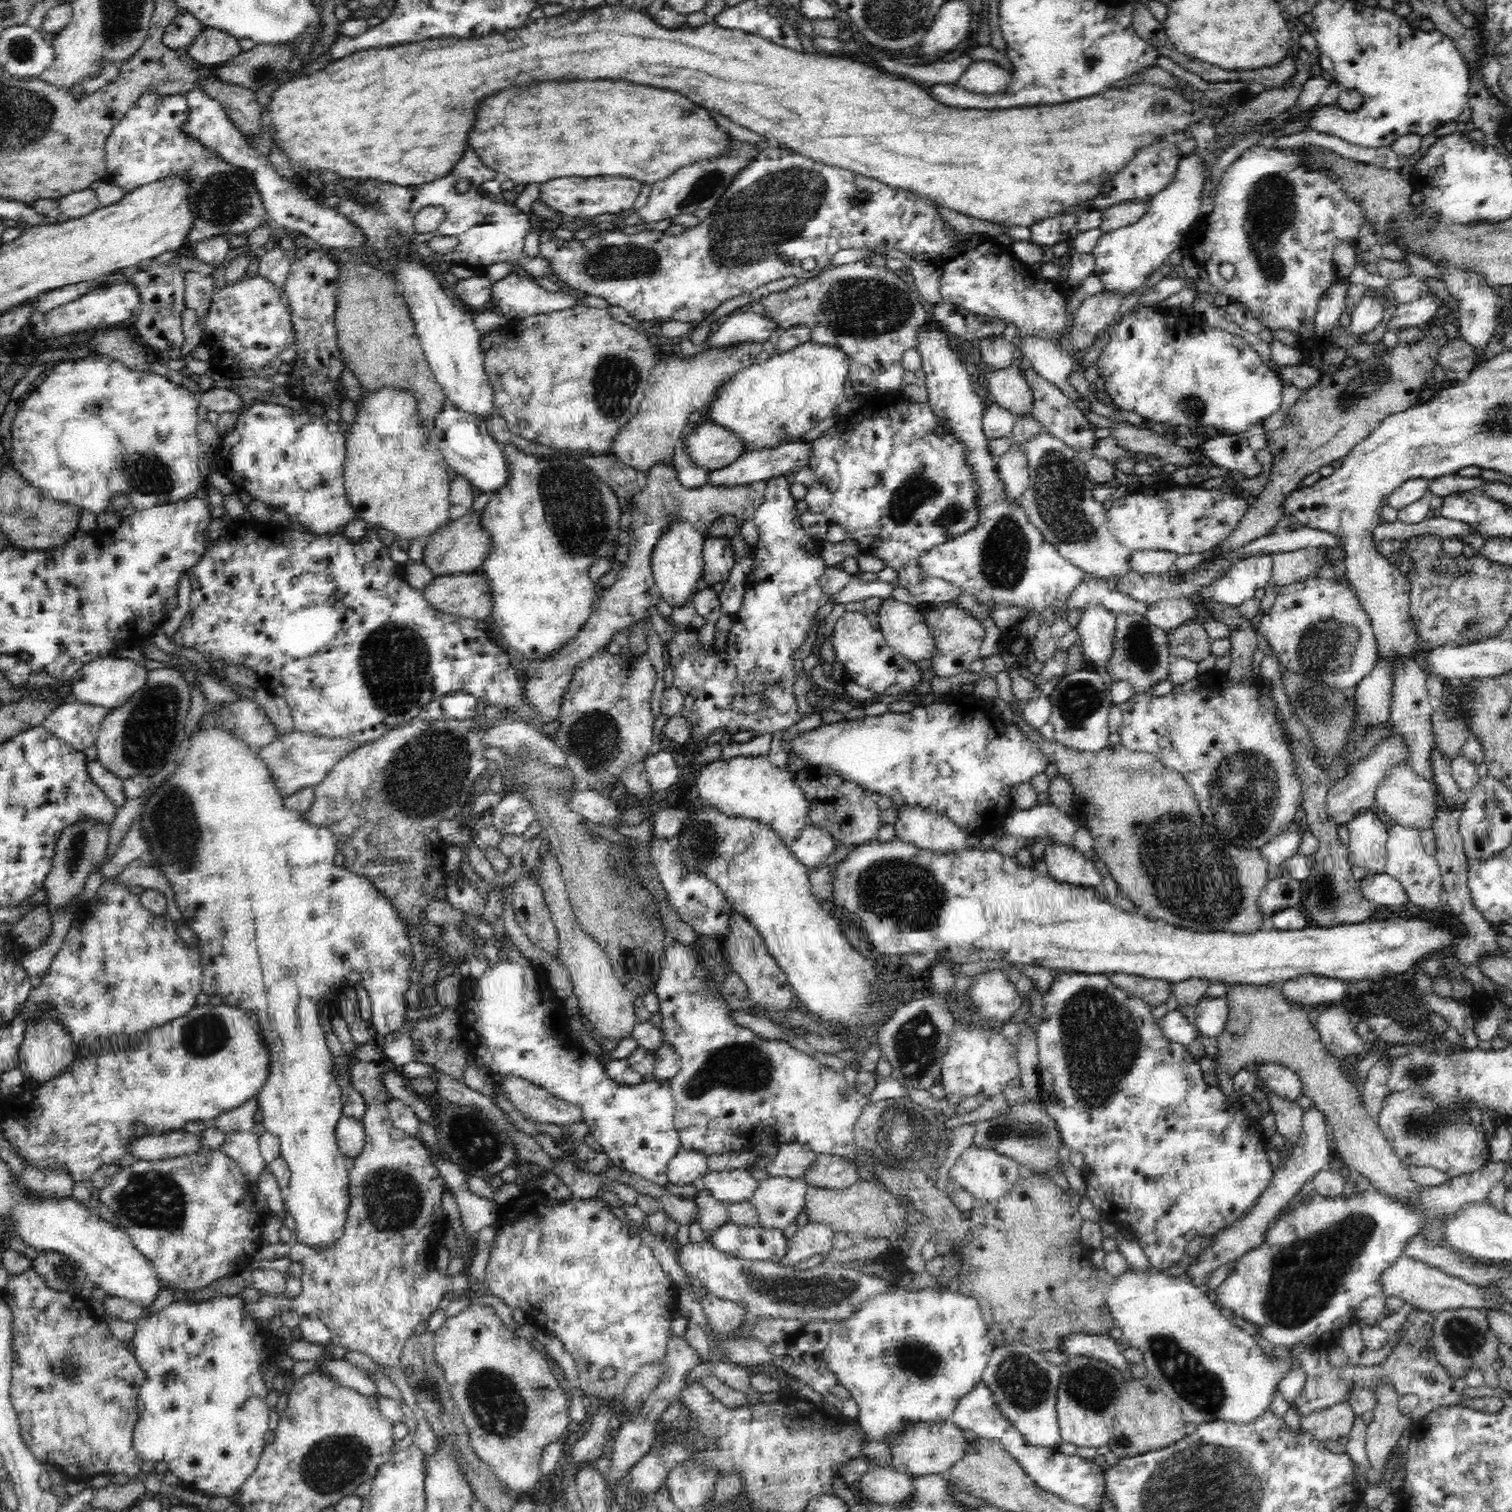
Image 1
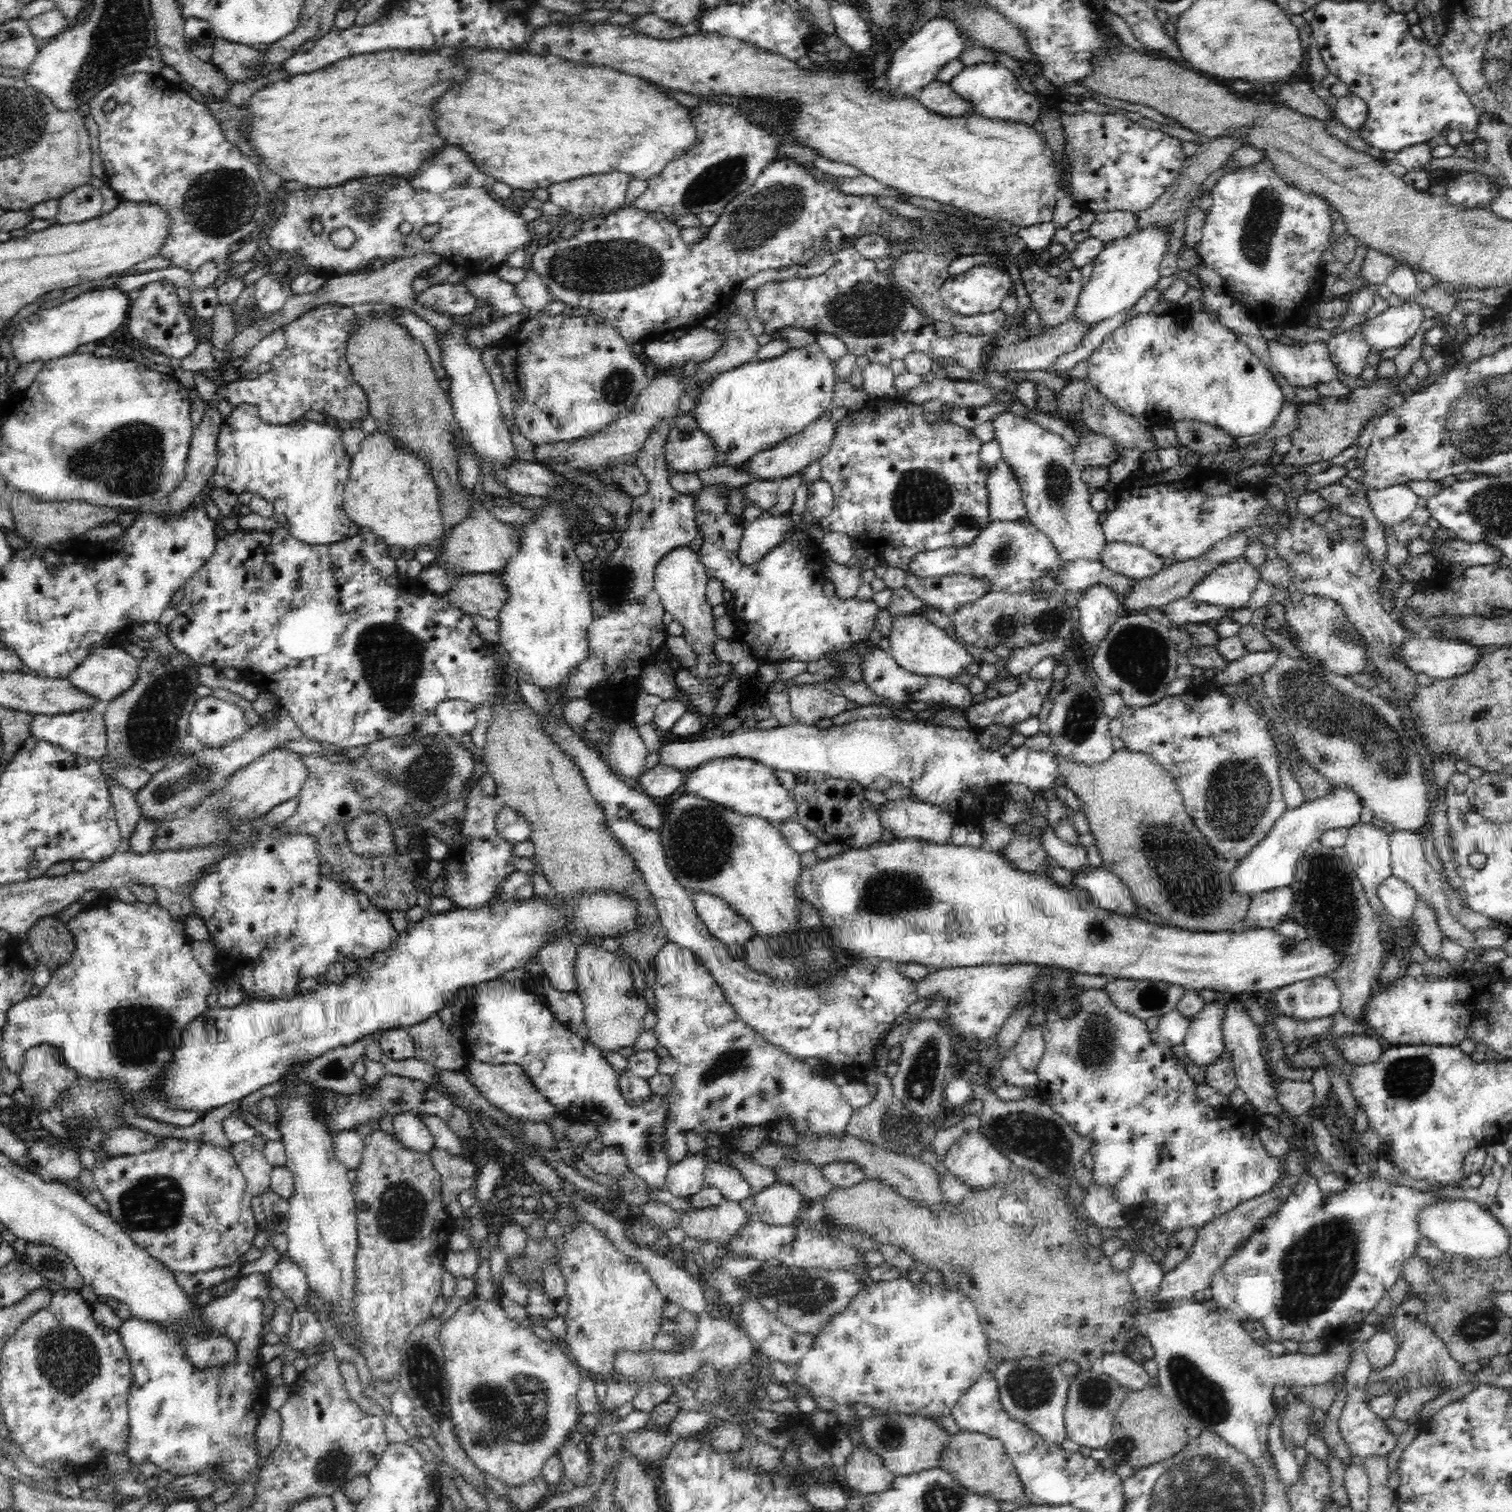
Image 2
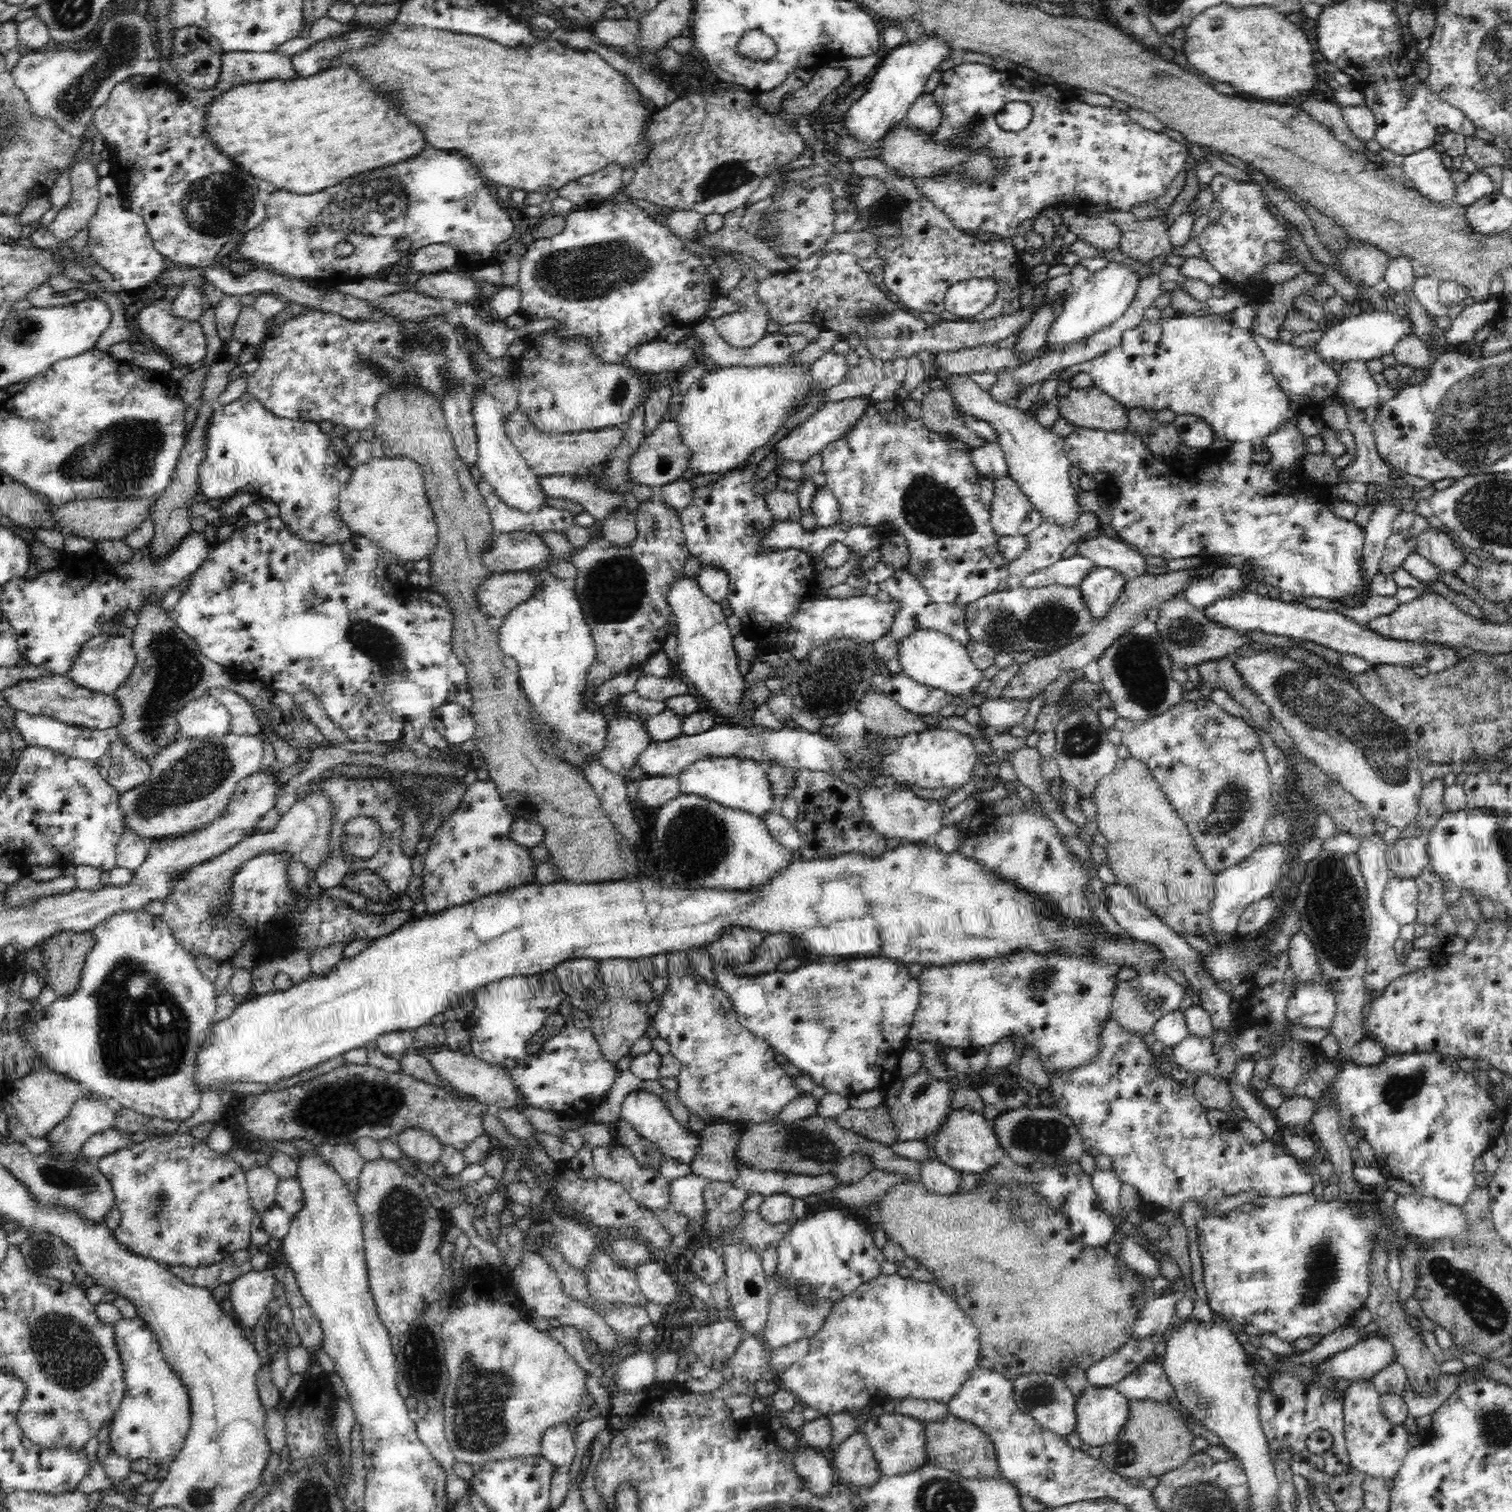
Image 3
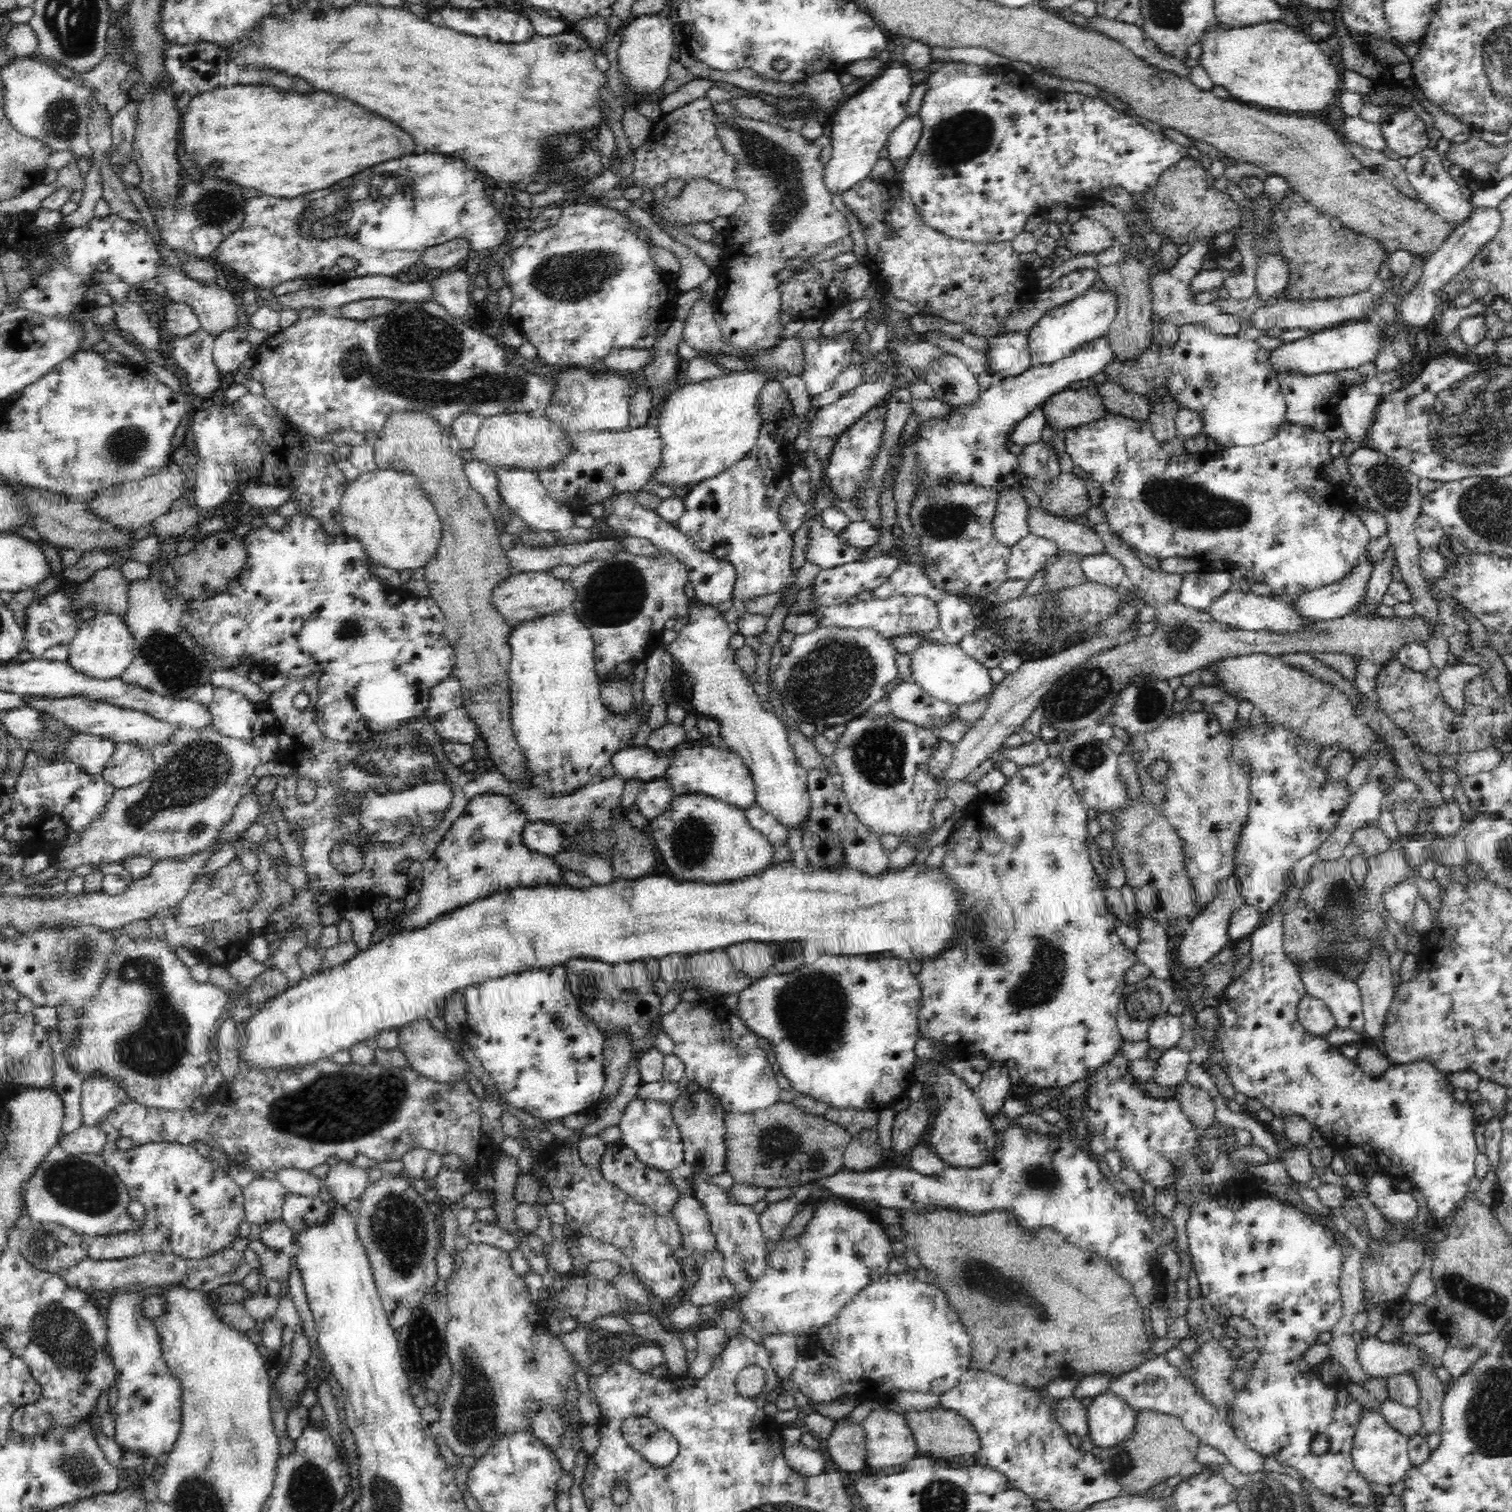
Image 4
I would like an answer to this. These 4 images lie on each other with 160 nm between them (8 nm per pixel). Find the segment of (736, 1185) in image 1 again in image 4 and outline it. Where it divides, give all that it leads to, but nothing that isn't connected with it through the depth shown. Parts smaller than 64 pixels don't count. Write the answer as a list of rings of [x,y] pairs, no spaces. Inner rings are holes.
[[[688,1087],[680,1088],[678,1098],[674,1104],[670,1104],[671,1120],[674,1120],[675,1128],[678,1128],[679,1140],[682,1141],[684,1160],[692,1171],[702,1172],[705,1176],[722,1174],[726,1172],[724,1168],[726,1154],[726,1133],[723,1128],[722,1116],[725,1112],[723,1106],[719,1103],[719,1098],[712,1091],[699,1087],[694,1092],[688,1092]]]

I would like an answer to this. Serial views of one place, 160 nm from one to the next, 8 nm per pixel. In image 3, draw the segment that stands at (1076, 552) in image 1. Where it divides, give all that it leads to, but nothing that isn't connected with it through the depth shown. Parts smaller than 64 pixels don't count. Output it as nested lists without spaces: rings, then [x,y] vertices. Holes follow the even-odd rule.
[[[953,374],[947,377],[944,390],[951,394],[964,415],[978,417],[996,431],[996,444],[1003,449],[1005,461],[1009,463],[1008,476],[1017,481],[1019,489],[1039,510],[1043,520],[1055,522],[1058,526],[1074,526],[1084,511],[1078,503],[1078,489],[1075,490],[1070,482],[1070,468],[1073,463],[1066,456],[1065,438],[1056,435],[1051,428],[1042,426],[1031,411],[997,402],[968,375]]]

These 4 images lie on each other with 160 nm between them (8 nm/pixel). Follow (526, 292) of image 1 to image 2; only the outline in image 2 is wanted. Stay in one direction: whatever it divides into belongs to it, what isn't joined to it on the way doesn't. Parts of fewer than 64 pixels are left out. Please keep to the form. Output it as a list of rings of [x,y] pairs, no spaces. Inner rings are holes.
[[[495,272],[469,274],[462,284],[467,286],[469,294],[476,300],[492,304],[496,315],[518,316],[526,308],[517,296],[515,285],[502,280]]]

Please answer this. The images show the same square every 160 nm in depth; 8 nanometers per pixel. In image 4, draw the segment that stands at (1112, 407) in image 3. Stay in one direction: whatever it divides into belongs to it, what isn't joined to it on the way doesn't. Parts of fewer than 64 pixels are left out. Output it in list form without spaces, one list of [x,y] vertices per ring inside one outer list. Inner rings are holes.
[[[1094,384],[1079,390],[1067,388],[1054,394],[1042,407],[1046,422],[1054,430],[1074,429],[1108,413]]]

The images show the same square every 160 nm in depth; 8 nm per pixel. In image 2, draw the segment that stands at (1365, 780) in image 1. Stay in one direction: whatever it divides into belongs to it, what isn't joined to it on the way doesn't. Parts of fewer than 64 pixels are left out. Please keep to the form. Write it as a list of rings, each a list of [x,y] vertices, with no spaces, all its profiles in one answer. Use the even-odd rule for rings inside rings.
[[[1334,787],[1332,792],[1328,792],[1322,798],[1316,798],[1312,802],[1304,802],[1294,810],[1286,810],[1274,823],[1264,840],[1261,840],[1239,862],[1232,874],[1232,891],[1238,895],[1248,895],[1252,898],[1261,892],[1292,884],[1298,874],[1299,861],[1303,857],[1304,850],[1314,840],[1319,840],[1326,830],[1338,827],[1349,828],[1360,823],[1362,810],[1360,799],[1348,787],[1344,789]]]

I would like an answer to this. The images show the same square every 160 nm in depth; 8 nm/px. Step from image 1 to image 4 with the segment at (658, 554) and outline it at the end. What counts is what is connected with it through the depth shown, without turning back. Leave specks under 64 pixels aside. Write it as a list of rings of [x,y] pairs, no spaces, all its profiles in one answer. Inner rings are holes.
[[[698,597],[689,604],[687,610],[688,622],[678,633],[678,638],[674,641],[663,639],[663,644],[659,647],[666,649],[678,660],[680,668],[684,674],[688,674],[690,682],[693,682],[692,706],[698,712],[708,712],[704,716],[718,721],[721,729],[722,746],[728,744],[728,749],[737,753],[742,758],[743,765],[747,767],[754,781],[756,805],[774,815],[778,824],[783,828],[802,828],[802,822],[806,818],[808,826],[808,812],[810,810],[810,792],[807,786],[807,771],[799,764],[798,758],[792,751],[789,742],[789,732],[785,724],[774,715],[762,708],[758,695],[752,687],[752,680],[744,676],[741,668],[734,660],[736,651],[730,647],[730,638],[733,634],[728,623],[724,619],[723,613],[715,605],[707,605]]]

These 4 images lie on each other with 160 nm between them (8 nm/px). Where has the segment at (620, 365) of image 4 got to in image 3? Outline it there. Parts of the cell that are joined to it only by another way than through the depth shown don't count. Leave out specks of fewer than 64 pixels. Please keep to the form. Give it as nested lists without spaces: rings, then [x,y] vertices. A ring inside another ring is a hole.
[[[690,333],[685,341],[670,343],[654,340],[635,346],[623,359],[624,364],[632,367],[636,372],[644,370],[649,373],[680,370],[688,365],[694,354],[696,338]]]

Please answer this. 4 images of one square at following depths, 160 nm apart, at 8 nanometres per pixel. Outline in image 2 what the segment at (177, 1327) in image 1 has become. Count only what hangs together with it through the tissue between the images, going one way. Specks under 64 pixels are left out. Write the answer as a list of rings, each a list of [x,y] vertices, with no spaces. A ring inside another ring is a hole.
[[[254,1272],[246,1277],[240,1276],[237,1286],[226,1296],[205,1297],[200,1310],[200,1323],[210,1329],[216,1327],[220,1333],[225,1331],[229,1338],[237,1344],[239,1357],[236,1364],[226,1370],[204,1372],[195,1370],[182,1353],[182,1345],[178,1343],[179,1332],[174,1328],[161,1328],[152,1321],[143,1321],[132,1317],[124,1320],[119,1326],[119,1333],[127,1357],[131,1364],[131,1388],[127,1402],[128,1434],[123,1448],[123,1455],[138,1465],[145,1462],[156,1464],[163,1477],[170,1474],[183,1474],[194,1471],[195,1467],[213,1465],[219,1455],[226,1457],[226,1475],[238,1485],[244,1480],[250,1483],[252,1474],[258,1466],[258,1447],[256,1447],[256,1426],[267,1406],[267,1390],[270,1385],[264,1377],[263,1364],[260,1356],[259,1336],[262,1330],[262,1311],[264,1300],[272,1286],[269,1283],[270,1274]]]

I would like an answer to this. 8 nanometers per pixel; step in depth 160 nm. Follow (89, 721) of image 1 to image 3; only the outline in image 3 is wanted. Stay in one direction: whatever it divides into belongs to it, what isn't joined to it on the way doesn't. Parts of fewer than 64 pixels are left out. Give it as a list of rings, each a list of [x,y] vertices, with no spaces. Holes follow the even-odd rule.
[[[16,710],[11,720],[14,721],[16,731],[27,745],[55,750],[67,758],[97,762],[108,752],[113,742],[110,730],[80,729],[78,726],[68,726],[44,715],[26,714],[26,711],[22,710]]]

